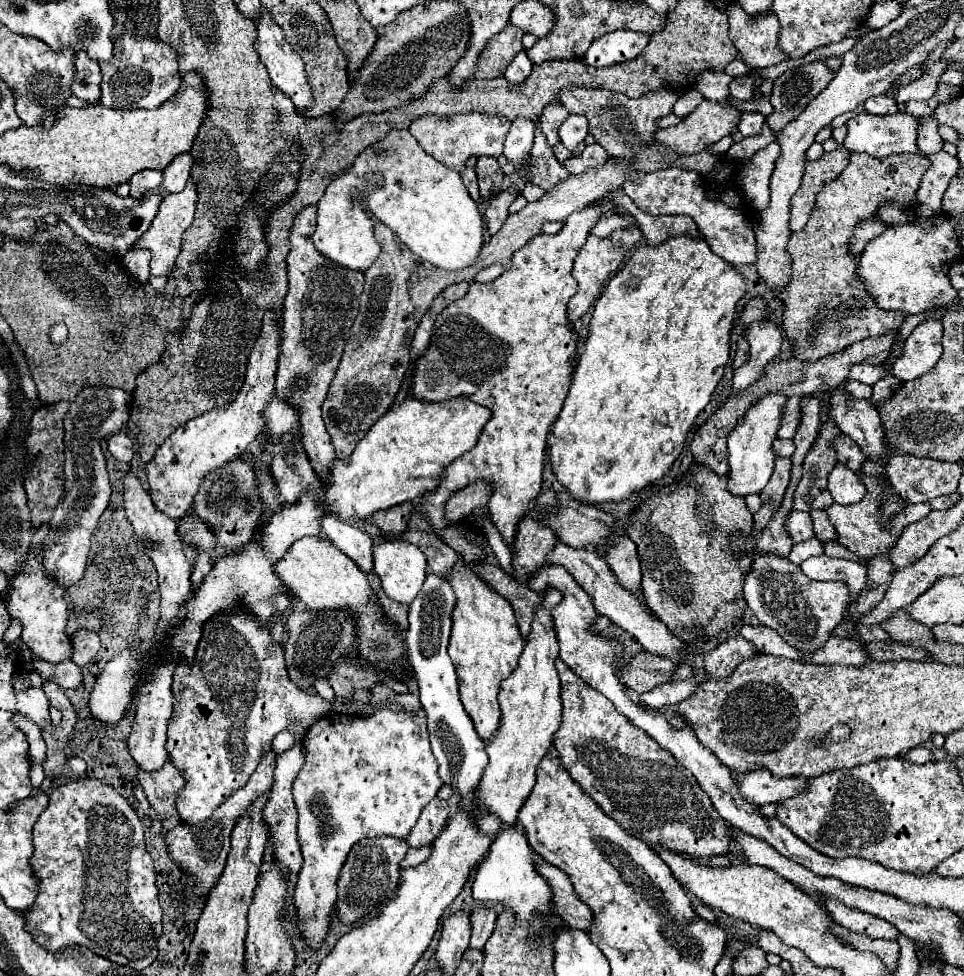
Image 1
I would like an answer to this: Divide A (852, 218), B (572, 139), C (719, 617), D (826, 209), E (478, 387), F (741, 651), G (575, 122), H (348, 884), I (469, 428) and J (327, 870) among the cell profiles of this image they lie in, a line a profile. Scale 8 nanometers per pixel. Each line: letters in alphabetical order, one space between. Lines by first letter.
A D
B G
C
E
F
H
I
J

